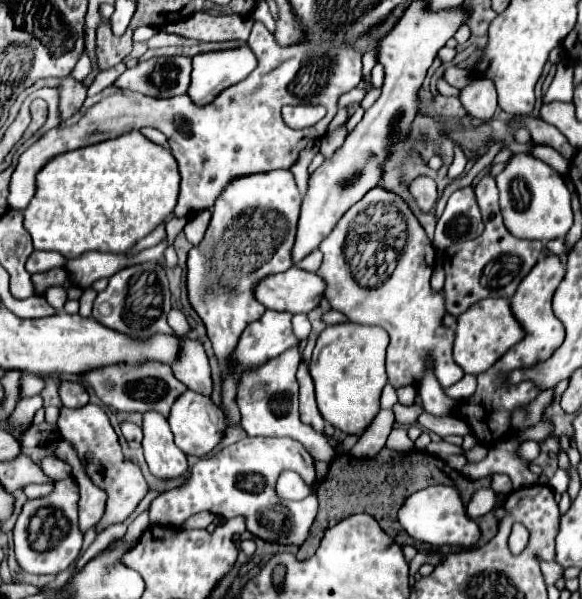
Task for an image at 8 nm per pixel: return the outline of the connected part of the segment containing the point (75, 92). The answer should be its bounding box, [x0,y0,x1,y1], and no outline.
[45,78,87,120]

